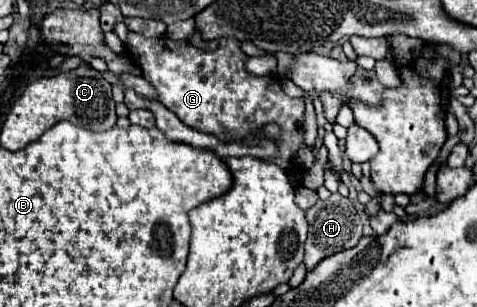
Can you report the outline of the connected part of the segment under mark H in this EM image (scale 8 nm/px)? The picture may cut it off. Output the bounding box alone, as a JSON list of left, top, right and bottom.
[303,193,363,271]

